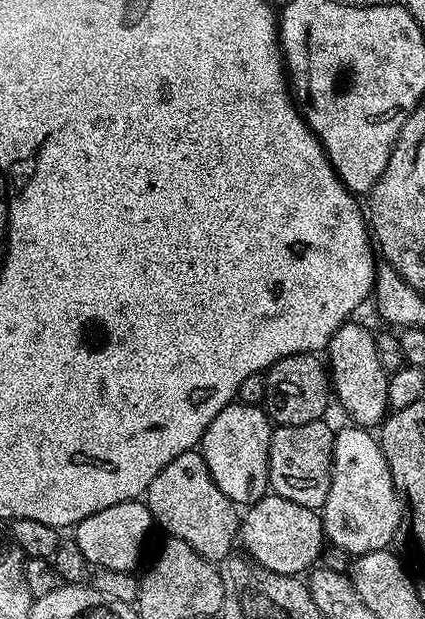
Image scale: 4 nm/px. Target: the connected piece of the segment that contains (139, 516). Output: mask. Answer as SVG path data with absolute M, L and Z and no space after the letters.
M134 500L111 504L111 508L103 508L103 512L95 512L78 522L75 527L75 540L79 544L79 552L83 552L90 567L133 572L138 569L136 566L141 558L141 549L152 530L155 530L155 523L151 512L144 501Z

